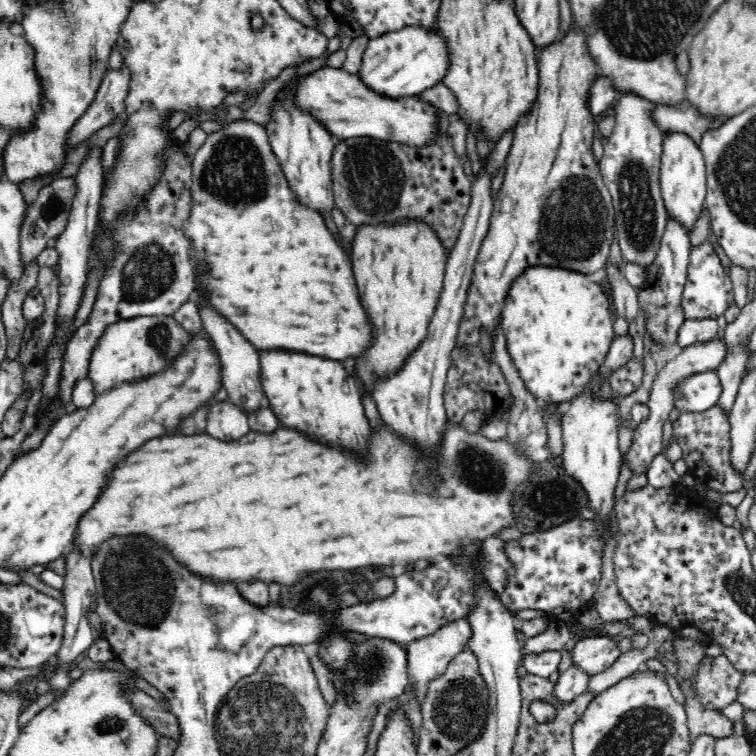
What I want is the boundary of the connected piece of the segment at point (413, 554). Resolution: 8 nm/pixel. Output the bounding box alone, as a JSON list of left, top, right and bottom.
[73,420,538,586]

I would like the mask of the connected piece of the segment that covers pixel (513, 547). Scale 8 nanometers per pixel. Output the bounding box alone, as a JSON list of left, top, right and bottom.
[499,520,604,617]

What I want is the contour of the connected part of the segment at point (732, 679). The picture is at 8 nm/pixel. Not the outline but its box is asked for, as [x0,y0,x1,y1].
[696,654,742,710]

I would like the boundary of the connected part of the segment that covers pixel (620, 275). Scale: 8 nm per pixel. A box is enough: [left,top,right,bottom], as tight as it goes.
[604,260,638,322]

